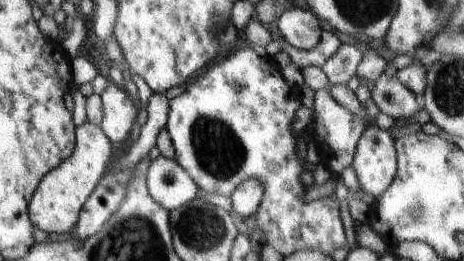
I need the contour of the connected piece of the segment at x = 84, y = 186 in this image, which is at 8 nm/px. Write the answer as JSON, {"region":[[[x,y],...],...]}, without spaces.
{"region":[[[89,121],[77,126],[73,153],[61,165],[53,168],[39,182],[29,202],[28,214],[35,228],[45,233],[69,233],[78,222],[78,215],[84,203],[93,193],[95,186],[107,171],[107,163],[113,155],[112,141],[101,128]]]}

